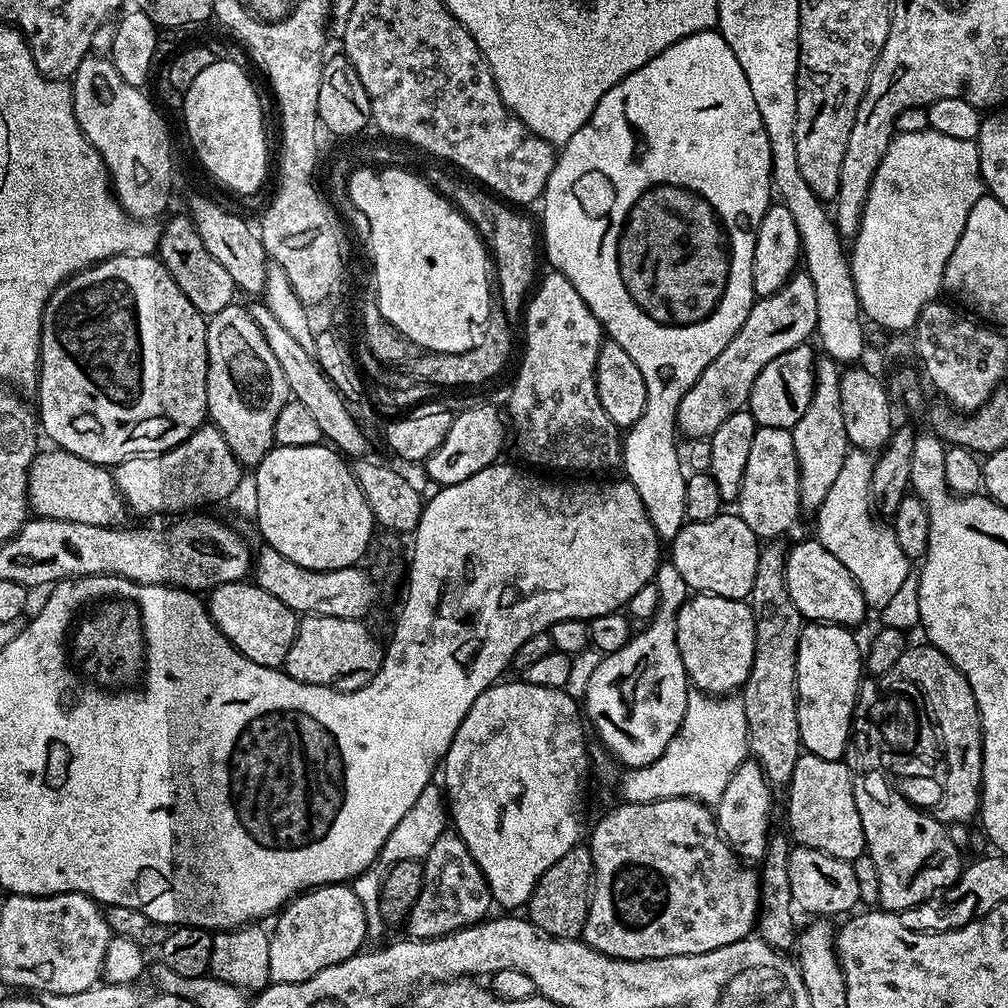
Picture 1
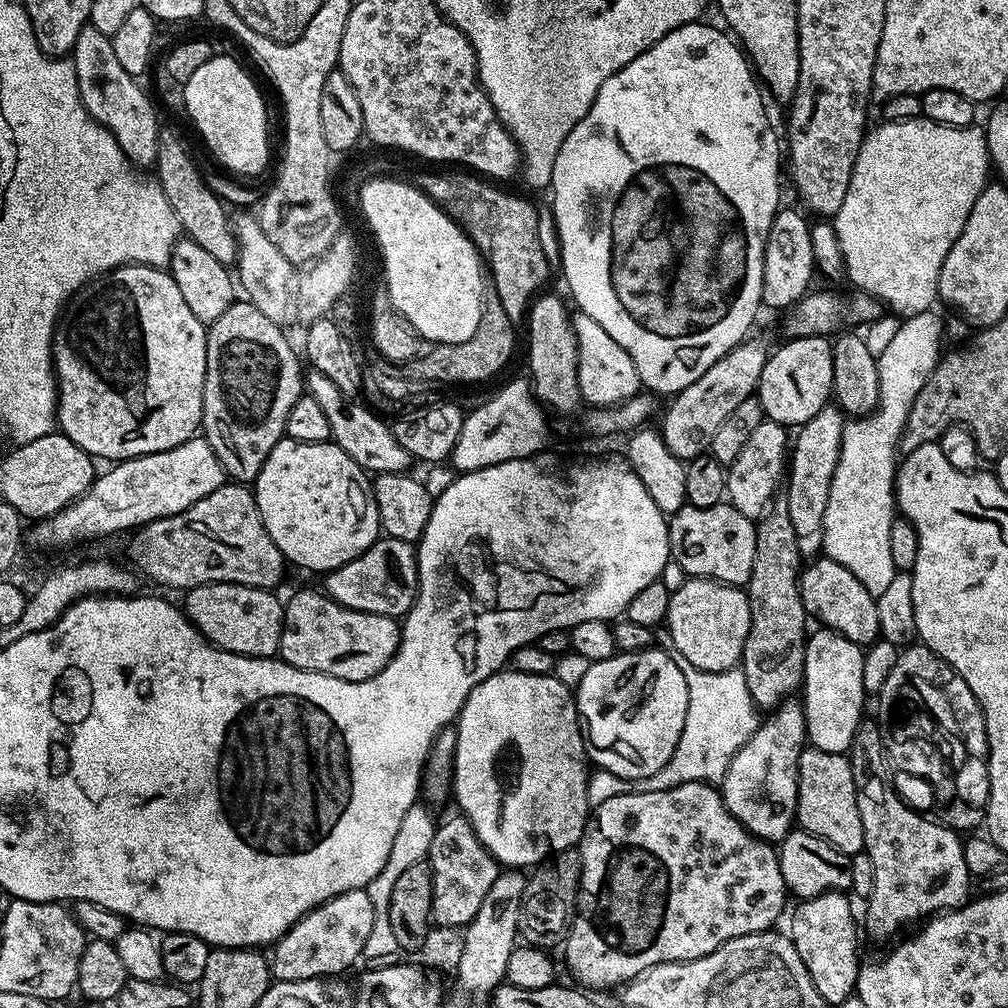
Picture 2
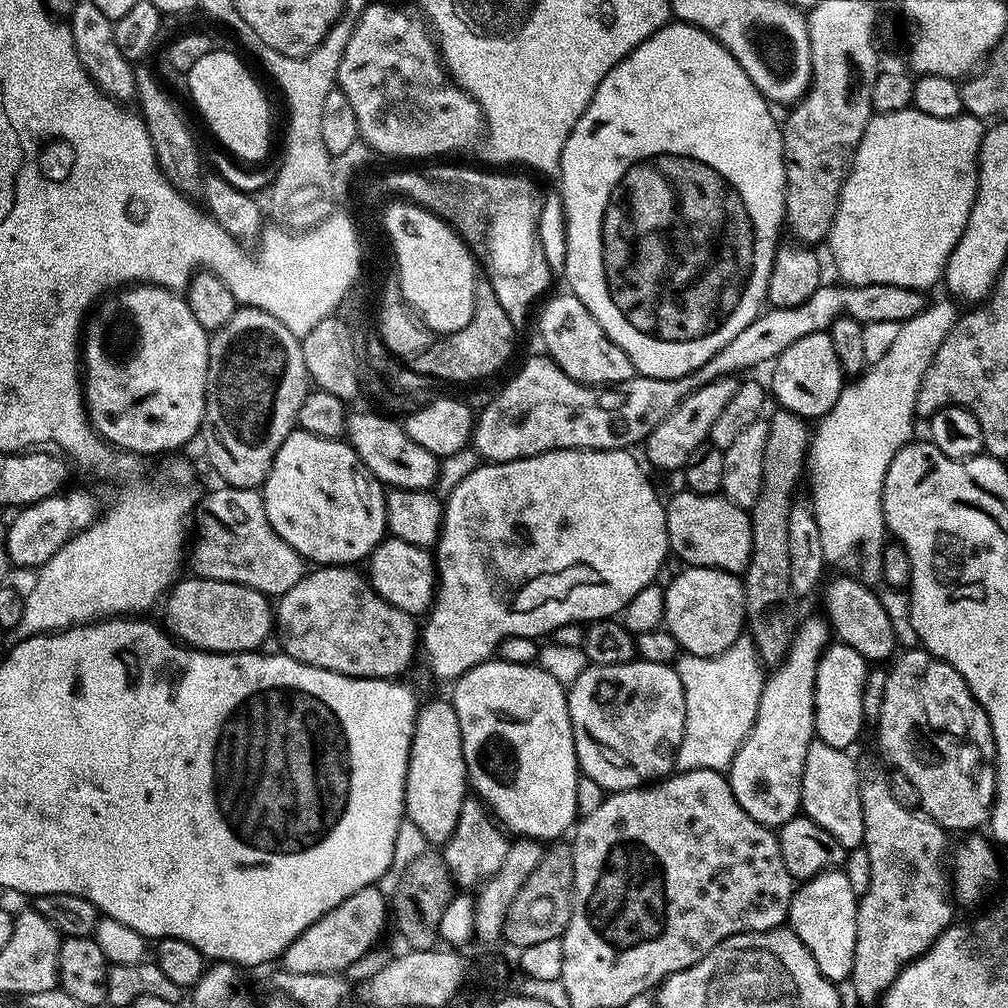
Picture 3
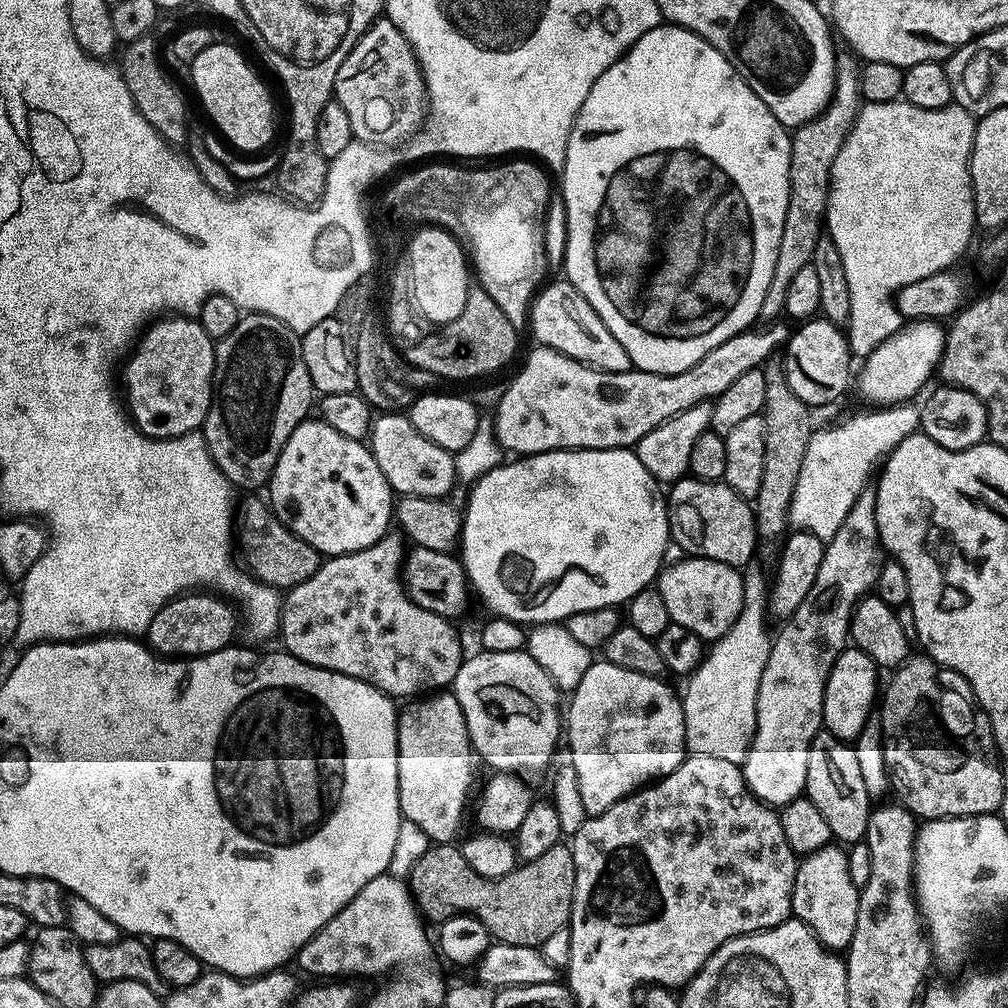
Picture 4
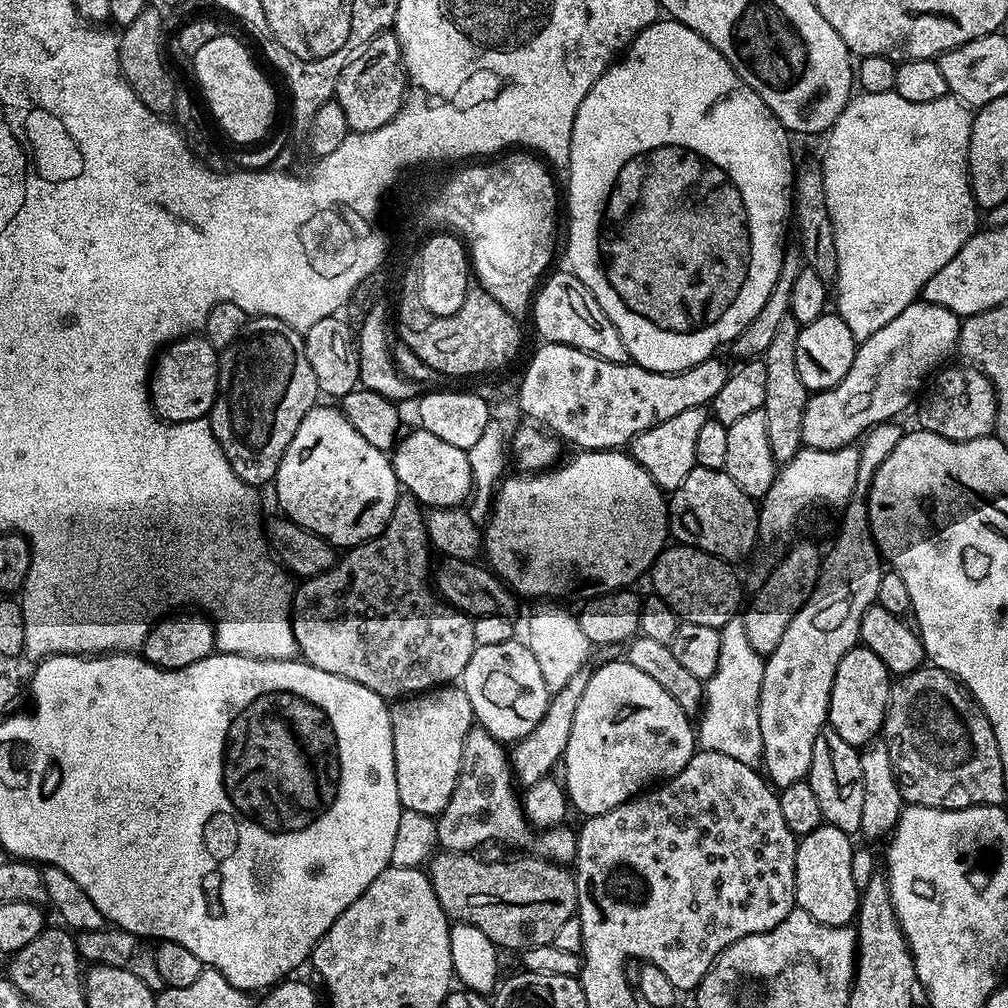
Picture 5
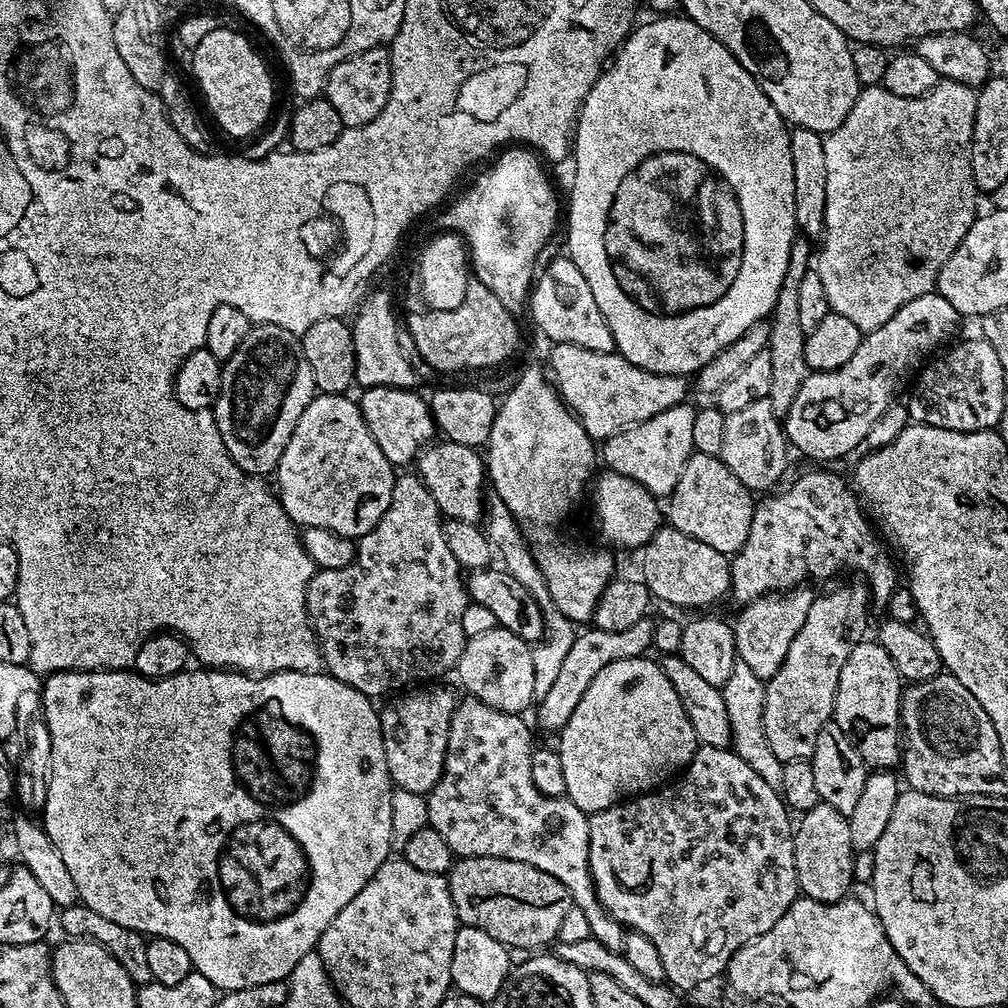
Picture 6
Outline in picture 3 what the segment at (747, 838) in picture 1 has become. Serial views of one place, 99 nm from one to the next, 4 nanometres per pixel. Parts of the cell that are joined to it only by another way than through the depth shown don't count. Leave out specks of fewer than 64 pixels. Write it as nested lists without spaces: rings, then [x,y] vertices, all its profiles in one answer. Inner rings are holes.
[[[823,615],[799,621],[786,658],[767,673],[754,726],[726,772],[738,806],[742,806],[754,822],[773,830],[801,811],[802,770],[808,745],[816,736],[814,686],[818,662],[829,643],[830,625]]]

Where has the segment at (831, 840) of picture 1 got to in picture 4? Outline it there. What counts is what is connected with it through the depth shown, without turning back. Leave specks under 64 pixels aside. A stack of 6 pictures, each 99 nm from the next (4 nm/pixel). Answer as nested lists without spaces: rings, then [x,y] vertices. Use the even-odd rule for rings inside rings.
[[[822,730],[812,739],[812,745],[806,758],[806,786],[808,800],[818,806],[826,826],[830,826],[833,837],[841,845],[851,846],[861,843],[866,834],[868,816],[874,804],[866,794],[866,785],[862,783],[862,770],[858,767],[858,754],[851,743]]]

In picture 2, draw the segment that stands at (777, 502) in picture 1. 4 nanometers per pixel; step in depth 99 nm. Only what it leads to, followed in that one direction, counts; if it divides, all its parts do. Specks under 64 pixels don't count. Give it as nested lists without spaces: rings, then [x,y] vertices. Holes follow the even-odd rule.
[[[765,418],[750,434],[746,446],[742,446],[738,458],[727,465],[726,500],[738,514],[746,514],[753,522],[768,511],[776,491],[781,491],[786,476],[786,465],[790,459],[790,432],[783,424]]]

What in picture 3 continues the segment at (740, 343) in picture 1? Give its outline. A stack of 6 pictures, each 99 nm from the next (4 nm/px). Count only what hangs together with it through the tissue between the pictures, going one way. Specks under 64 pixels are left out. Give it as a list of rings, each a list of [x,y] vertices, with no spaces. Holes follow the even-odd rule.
[[[723,376],[720,380],[710,382],[698,390],[694,390],[685,400],[679,404],[673,412],[666,414],[658,426],[648,435],[642,445],[642,451],[648,455],[647,463],[661,468],[664,472],[679,473],[686,466],[686,458],[702,446],[710,434],[710,426],[718,419],[718,414],[726,407],[726,402],[734,395],[738,380],[736,376]]]

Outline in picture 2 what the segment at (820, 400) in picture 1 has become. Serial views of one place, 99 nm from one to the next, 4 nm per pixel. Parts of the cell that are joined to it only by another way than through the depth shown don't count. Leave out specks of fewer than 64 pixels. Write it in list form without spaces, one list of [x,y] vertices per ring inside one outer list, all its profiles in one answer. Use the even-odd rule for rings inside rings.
[[[828,403],[814,418],[799,425],[790,444],[790,459],[786,465],[786,492],[783,497],[794,525],[801,557],[816,558],[825,551],[826,510],[830,502],[830,482],[834,482],[834,470],[838,466],[838,454],[842,446],[842,430],[846,417],[835,403]]]

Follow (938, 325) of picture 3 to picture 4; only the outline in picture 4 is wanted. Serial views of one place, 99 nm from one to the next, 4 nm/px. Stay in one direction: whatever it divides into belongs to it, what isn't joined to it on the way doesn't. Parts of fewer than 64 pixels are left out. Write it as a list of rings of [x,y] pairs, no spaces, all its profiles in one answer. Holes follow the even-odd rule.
[[[912,402],[868,411],[856,412],[829,428],[817,427],[813,431],[788,510],[788,522],[793,529],[814,530],[819,540],[832,540],[881,461],[920,427],[920,410]]]

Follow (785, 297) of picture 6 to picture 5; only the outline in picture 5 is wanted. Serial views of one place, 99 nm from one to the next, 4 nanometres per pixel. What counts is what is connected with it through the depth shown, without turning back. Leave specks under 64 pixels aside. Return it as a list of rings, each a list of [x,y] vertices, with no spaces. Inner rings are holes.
[[[791,314],[782,318],[778,331],[770,346],[766,346],[762,357],[766,366],[766,402],[763,410],[766,414],[766,434],[770,437],[770,450],[774,454],[777,465],[790,462],[794,454],[803,445],[802,418],[806,410],[810,393],[798,378],[798,334],[801,325],[796,323]]]

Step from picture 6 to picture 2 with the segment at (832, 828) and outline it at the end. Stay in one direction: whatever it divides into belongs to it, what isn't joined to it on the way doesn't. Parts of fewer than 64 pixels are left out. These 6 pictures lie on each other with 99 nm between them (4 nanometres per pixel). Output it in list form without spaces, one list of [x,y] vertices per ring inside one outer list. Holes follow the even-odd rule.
[[[842,892],[818,894],[809,900],[799,901],[795,905],[796,913],[792,916],[790,935],[798,950],[798,958],[802,958],[810,974],[810,982],[814,982],[814,990],[818,990],[818,994],[822,994],[822,998],[830,1006],[853,999],[856,979],[860,973],[862,957],[856,949],[858,916],[857,913],[856,916],[852,913],[851,902],[853,903]]]

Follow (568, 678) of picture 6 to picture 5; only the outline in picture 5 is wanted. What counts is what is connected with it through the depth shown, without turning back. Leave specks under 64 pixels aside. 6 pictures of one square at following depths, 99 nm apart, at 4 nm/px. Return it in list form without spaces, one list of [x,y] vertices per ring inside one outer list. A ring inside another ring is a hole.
[[[587,671],[574,674],[562,690],[551,693],[548,705],[544,707],[540,721],[533,726],[530,734],[523,736],[521,740],[513,743],[510,748],[510,763],[512,775],[517,785],[529,788],[534,786],[542,777],[549,775],[552,767],[559,765],[564,759],[566,742],[570,742],[570,726],[574,726],[574,714],[578,711],[578,702],[582,702],[582,694],[586,694],[586,682],[589,673]]]

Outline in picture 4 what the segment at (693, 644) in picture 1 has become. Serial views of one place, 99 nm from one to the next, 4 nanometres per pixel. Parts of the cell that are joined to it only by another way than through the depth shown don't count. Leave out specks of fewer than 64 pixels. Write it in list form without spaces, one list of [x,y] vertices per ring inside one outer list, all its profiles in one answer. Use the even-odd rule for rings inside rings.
[[[685,555],[680,559],[684,560],[678,561],[677,564],[670,565],[671,563],[669,563],[667,566],[661,567],[658,573],[658,591],[662,594],[662,602],[666,602],[669,621],[678,626],[686,626],[686,630],[698,634],[700,639],[705,642],[721,640],[726,634],[726,630],[730,630],[730,626],[734,626],[734,622],[742,610],[744,578],[741,569],[726,562],[714,562],[710,558],[701,556]]]

